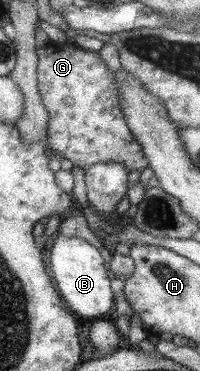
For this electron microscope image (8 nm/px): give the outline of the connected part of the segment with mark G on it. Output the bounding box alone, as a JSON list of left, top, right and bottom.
[36,41,147,172]

